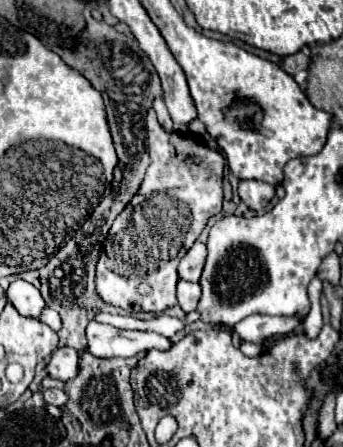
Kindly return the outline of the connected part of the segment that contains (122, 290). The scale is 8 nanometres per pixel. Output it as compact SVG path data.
M154 109L146 115L146 133L152 163L138 193L104 239L96 267L100 297L110 305L126 309L130 315L162 313L176 305L178 263L208 219L222 211L222 153L208 147L198 135L166 131L158 123Z

